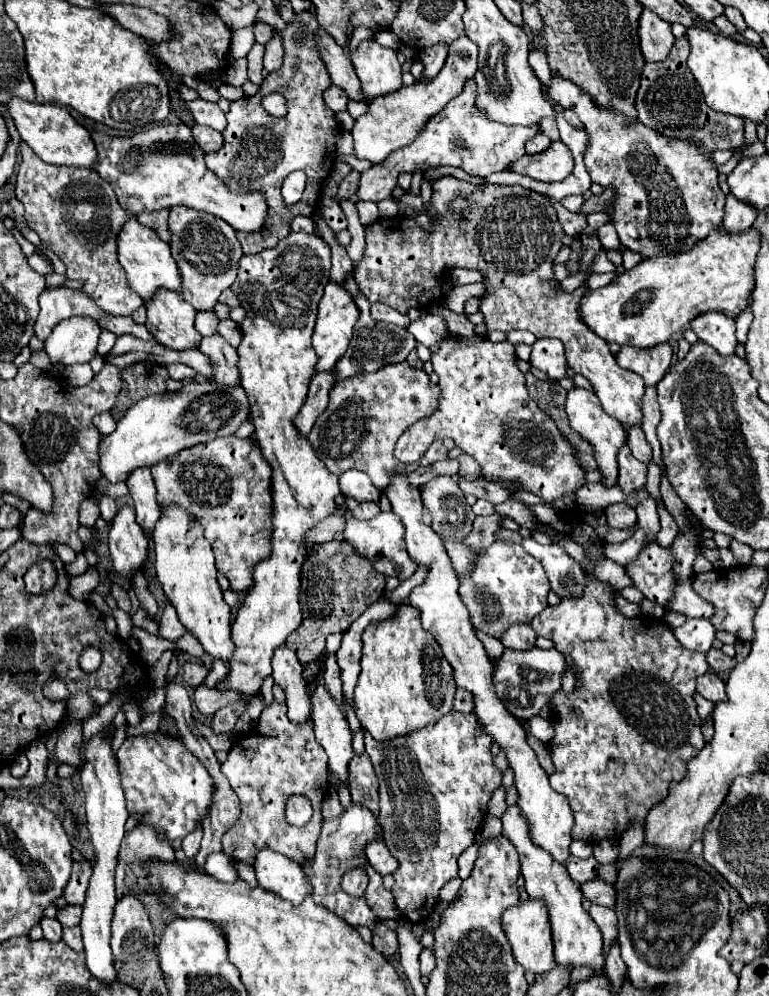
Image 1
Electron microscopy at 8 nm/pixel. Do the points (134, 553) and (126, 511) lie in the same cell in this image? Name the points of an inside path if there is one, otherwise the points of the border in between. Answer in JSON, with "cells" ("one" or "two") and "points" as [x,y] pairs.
{"cells":"one","points":[[125,532]]}

